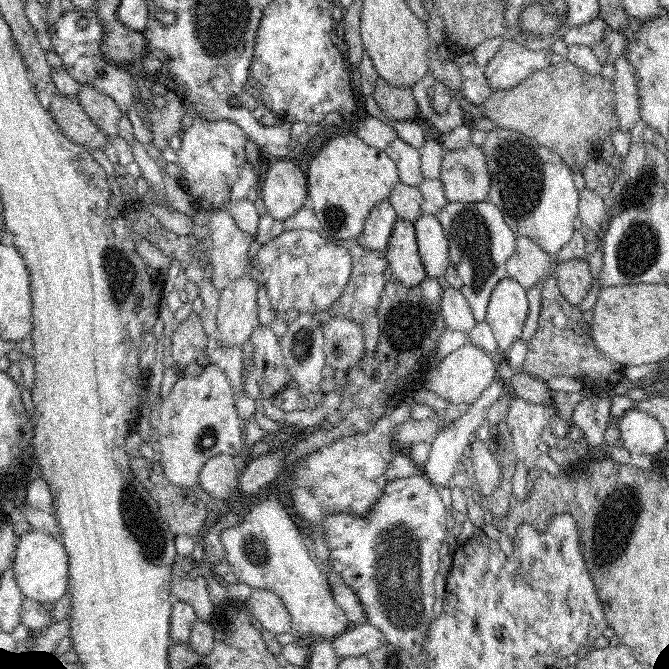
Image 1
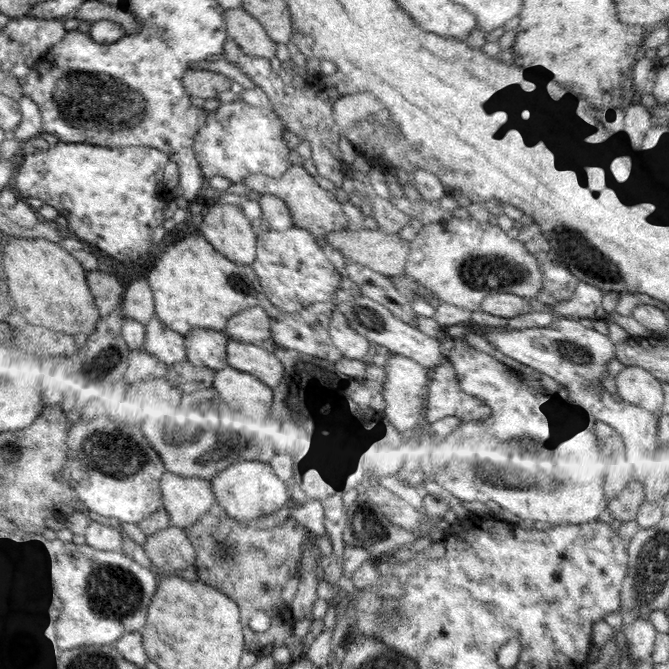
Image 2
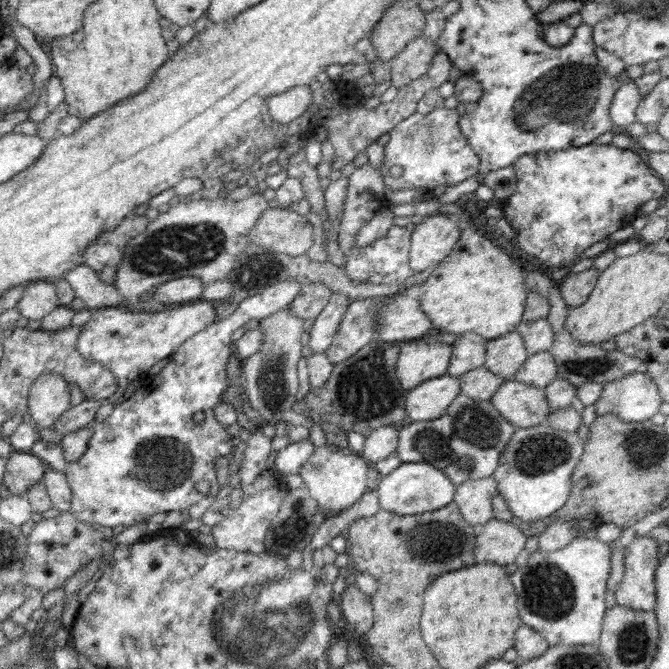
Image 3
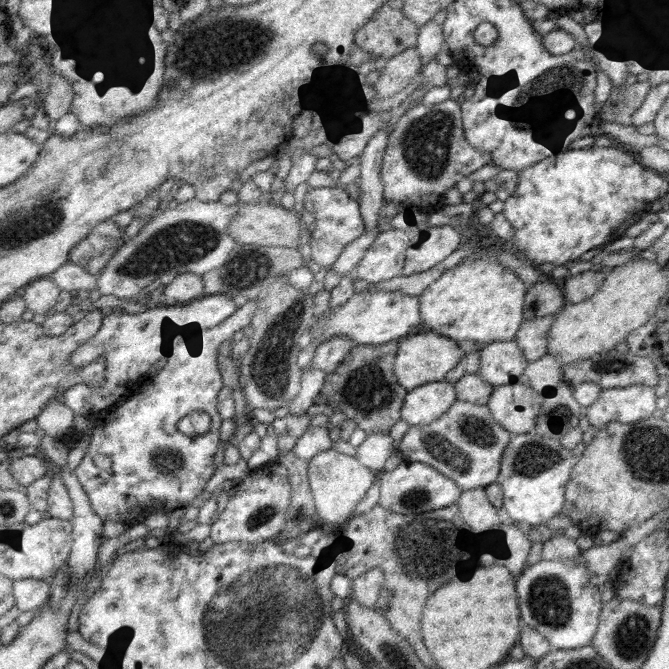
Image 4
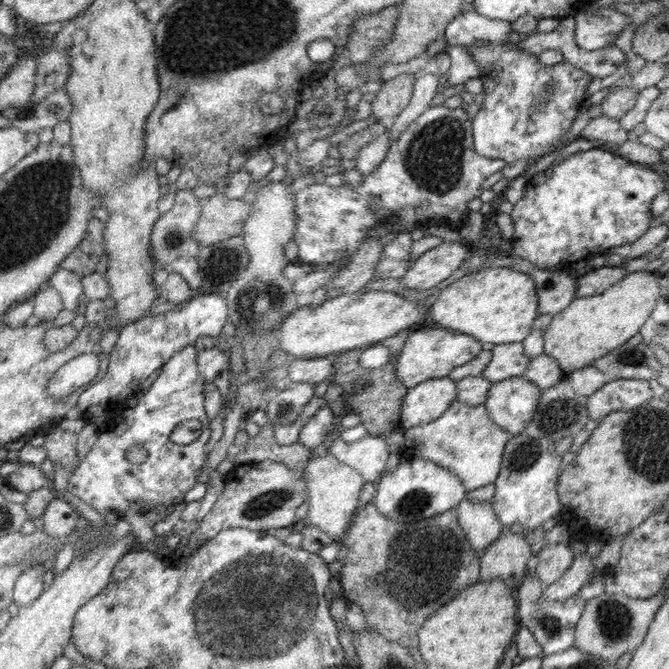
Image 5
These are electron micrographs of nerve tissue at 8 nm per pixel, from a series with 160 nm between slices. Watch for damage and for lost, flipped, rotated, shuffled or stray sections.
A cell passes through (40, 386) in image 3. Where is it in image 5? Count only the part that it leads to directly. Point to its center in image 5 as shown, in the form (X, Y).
(60, 445)

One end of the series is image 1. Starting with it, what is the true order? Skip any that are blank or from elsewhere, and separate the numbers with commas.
1, 2, 3, 4, 5

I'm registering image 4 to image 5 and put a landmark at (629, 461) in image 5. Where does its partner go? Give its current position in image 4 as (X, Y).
(631, 474)

